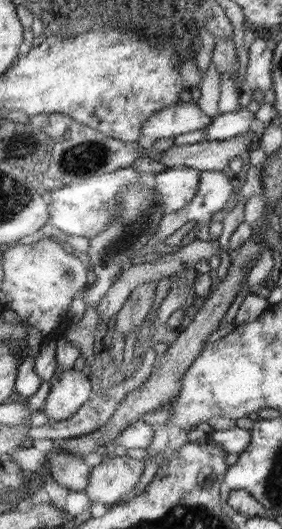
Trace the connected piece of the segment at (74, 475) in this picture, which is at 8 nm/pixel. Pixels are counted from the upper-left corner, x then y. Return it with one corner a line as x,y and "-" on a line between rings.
53,447
46,452
49,460
51,477
68,490
84,491
89,483
91,467
84,463
84,458
64,452
60,447

